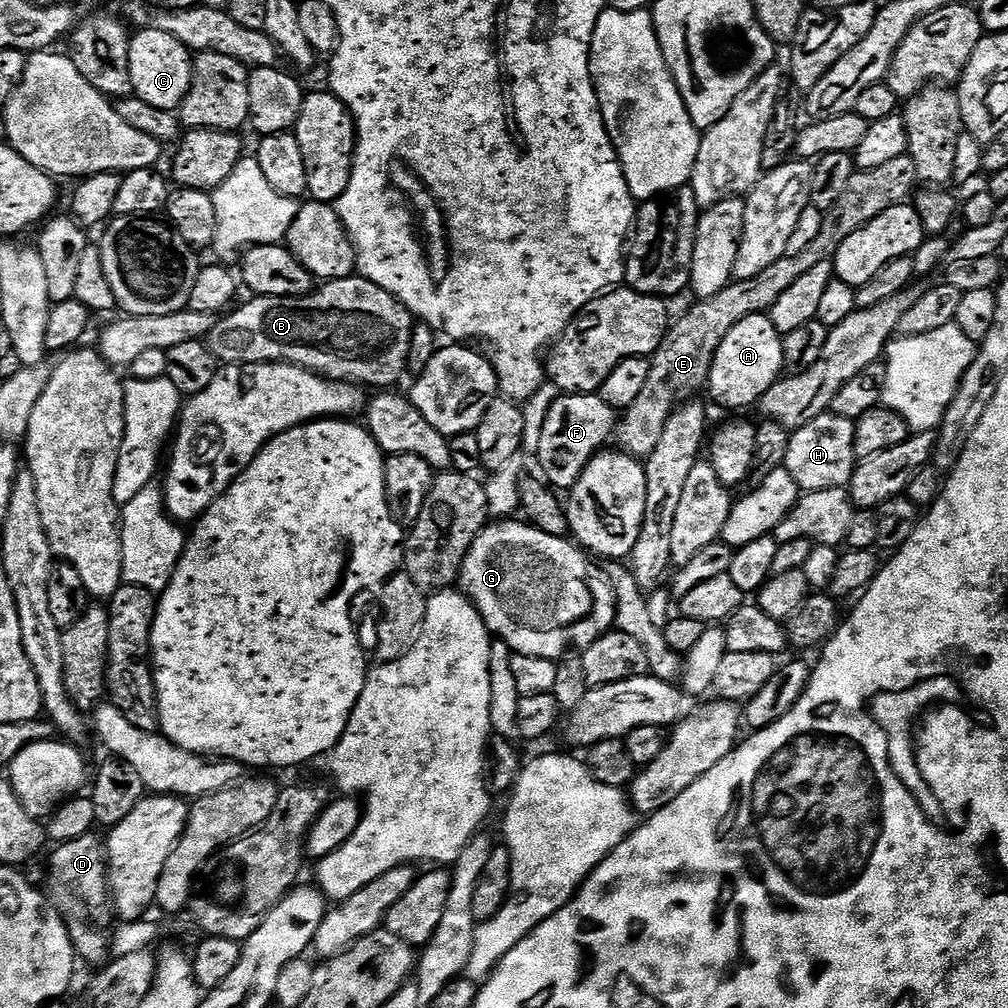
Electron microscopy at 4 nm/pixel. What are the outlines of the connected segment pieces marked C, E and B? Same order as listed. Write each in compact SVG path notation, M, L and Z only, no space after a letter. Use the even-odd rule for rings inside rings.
M141 28L130 39L130 78L135 96L158 110L179 109L193 78L193 53L178 38L157 28Z
M909 155L894 158L886 162L886 166L878 166L878 170L869 172L856 171L850 178L850 186L842 194L840 203L834 209L836 220L832 214L825 215L822 230L806 250L797 256L784 256L770 270L762 270L758 278L736 280L714 294L710 299L696 302L696 305L681 318L673 323L662 342L662 346L651 356L650 378L646 387L638 396L634 406L623 409L622 419L618 424L619 447L630 456L647 458L662 439L666 422L676 411L682 398L688 398L691 392L696 392L708 383L708 375L714 362L714 354L718 346L722 346L722 338L742 322L747 316L758 316L767 313L768 309L778 302L785 290L793 285L802 274L806 274L818 262L826 262L835 257L838 246L854 234L862 226L866 226L878 214L882 214L890 206L905 203L917 191L916 167Z
M354 275L350 278L342 278L341 280L329 280L321 283L315 290L307 292L304 296L257 296L253 295L252 300L248 300L244 305L233 307L227 314L221 315L217 319L214 330L206 337L208 349L211 350L217 361L223 362L225 365L230 364L297 364L299 368L305 368L311 372L315 372L317 376L324 377L325 380L342 380L346 384L354 384L357 386L367 386L372 390L388 390L400 380L408 371L408 359L410 358L410 346L412 342L412 329L414 327L414 317L408 308L397 300L394 294L390 294L386 290L382 290L382 286L378 286L374 282L370 282L362 275Z

